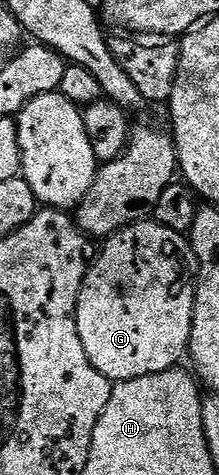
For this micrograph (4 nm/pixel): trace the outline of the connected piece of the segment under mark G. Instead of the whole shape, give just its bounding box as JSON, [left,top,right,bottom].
[76,221,196,384]

